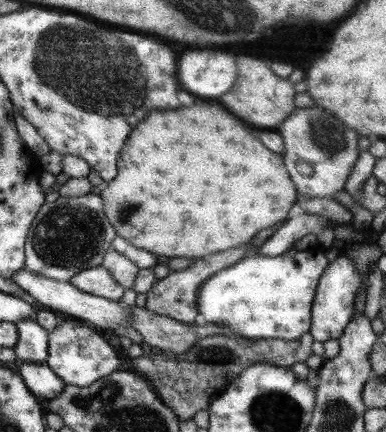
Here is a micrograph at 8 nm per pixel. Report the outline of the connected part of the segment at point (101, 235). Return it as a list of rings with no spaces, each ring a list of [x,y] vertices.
[[[89,192],[76,197],[58,196],[52,202],[44,202],[30,222],[23,268],[54,281],[68,282],[79,271],[100,266],[116,236],[102,211],[99,195]]]

